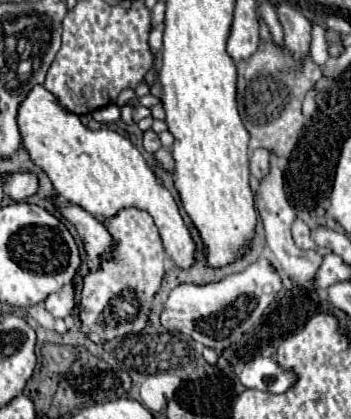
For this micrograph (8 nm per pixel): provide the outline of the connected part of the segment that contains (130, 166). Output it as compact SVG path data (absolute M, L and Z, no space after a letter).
M34 85L34 89L30 89L26 101L22 101L18 107L16 119L30 159L48 175L54 189L66 201L80 205L84 211L104 219L116 215L124 207L146 209L160 231L172 263L178 267L192 265L194 243L178 213L178 205L174 203L172 195L158 185L156 175L126 137L110 129L90 131L80 123L78 115L56 105L52 93L46 91L44 85Z

